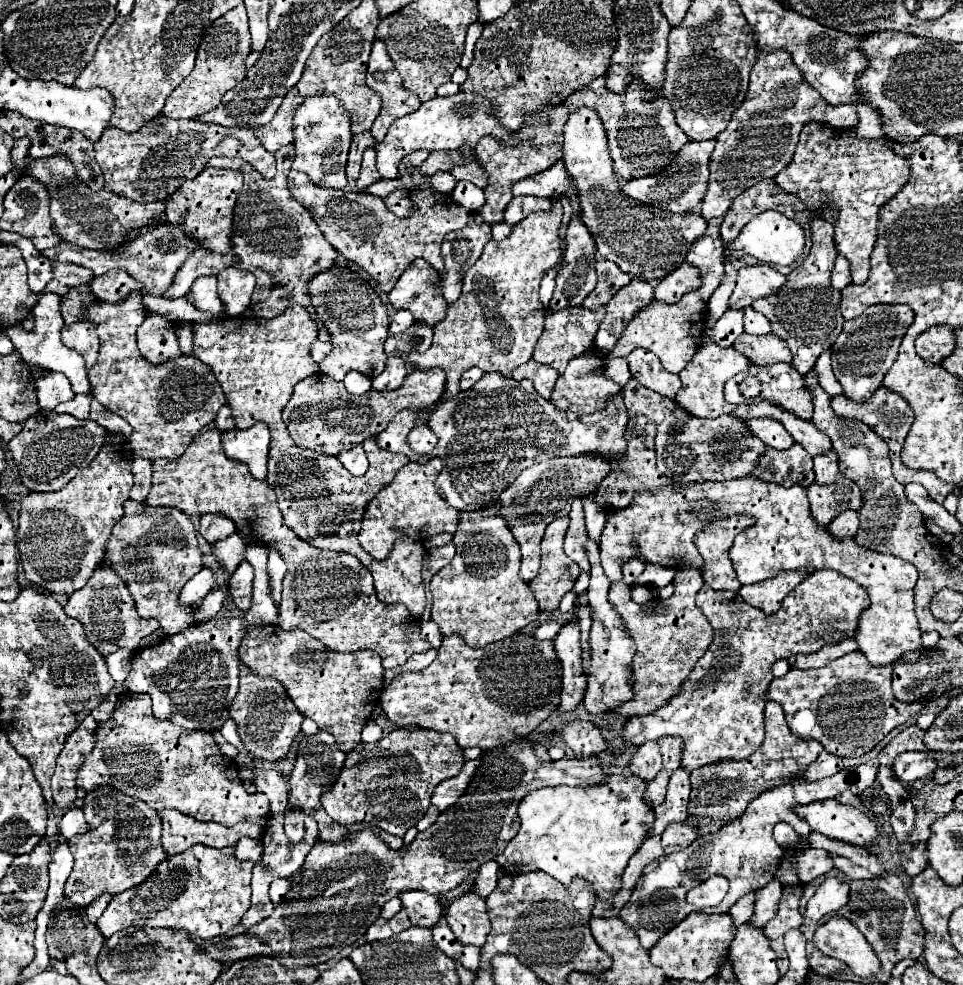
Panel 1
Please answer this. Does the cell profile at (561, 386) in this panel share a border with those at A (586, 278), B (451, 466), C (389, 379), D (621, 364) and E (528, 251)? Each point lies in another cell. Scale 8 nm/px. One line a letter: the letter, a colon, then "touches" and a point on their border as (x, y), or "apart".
A: apart
B: touches (583, 414)
C: apart
D: touches (608, 377)
E: apart

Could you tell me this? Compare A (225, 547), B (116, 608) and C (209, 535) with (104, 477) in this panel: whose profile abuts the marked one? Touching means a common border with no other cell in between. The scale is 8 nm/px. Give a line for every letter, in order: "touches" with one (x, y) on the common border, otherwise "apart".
A: apart
B: touches (87, 580)
C: apart

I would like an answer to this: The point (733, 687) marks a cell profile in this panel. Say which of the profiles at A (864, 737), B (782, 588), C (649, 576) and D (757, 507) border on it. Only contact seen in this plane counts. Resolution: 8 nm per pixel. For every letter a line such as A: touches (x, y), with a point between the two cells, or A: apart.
A: touches (767, 689)
B: touches (780, 603)
C: apart
D: touches (853, 581)

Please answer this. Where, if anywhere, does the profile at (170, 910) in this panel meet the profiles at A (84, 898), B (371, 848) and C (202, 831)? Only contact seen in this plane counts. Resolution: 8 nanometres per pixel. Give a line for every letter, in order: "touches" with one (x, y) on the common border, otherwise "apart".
A: touches (143, 880)
B: touches (208, 939)
C: touches (199, 844)

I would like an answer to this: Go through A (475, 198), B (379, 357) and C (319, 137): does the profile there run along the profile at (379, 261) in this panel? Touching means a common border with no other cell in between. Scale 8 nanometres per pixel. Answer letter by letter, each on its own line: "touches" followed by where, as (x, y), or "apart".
A: touches (460, 204)
B: touches (360, 267)
C: touches (315, 182)

